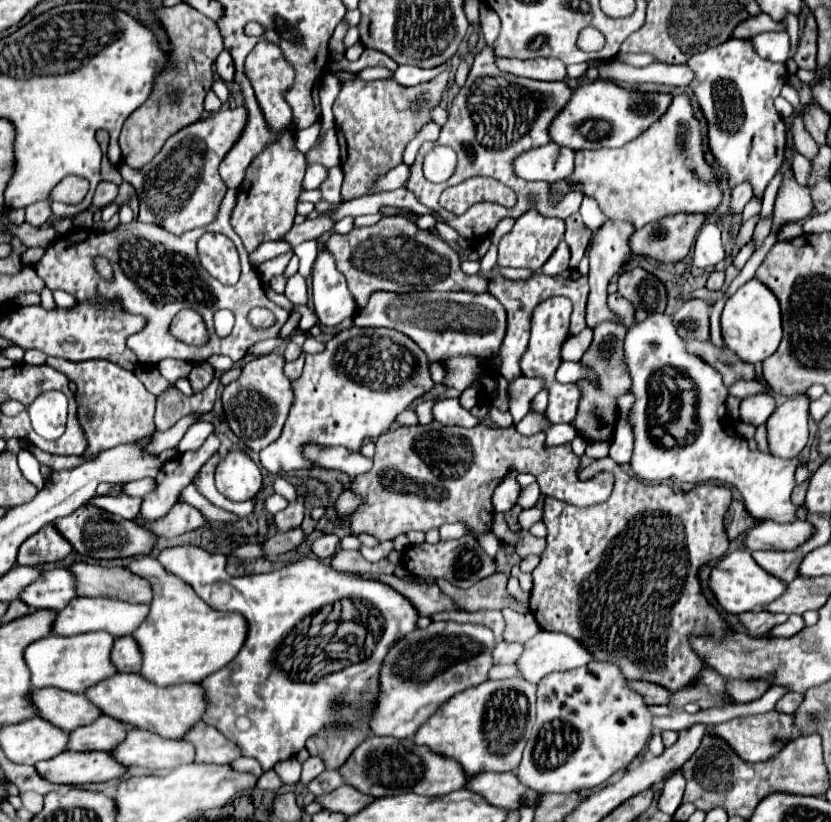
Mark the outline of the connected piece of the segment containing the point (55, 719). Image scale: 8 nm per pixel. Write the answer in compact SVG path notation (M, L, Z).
M43 687L31 691L31 701L39 709L39 717L51 721L55 727L71 733L77 727L93 723L101 717L101 709L95 707L85 693L73 693L57 687Z

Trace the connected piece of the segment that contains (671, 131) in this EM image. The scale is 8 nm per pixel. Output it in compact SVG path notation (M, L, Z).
M685 93L677 95L665 117L633 143L621 149L577 151L577 171L573 171L565 185L553 183L553 189L553 199L561 199L565 191L581 191L597 199L609 219L629 221L635 229L673 213L713 213L723 199L715 169L705 159L701 125Z

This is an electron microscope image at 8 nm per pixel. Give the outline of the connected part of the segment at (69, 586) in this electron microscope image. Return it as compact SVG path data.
M69 569L45 571L35 583L25 587L19 595L31 609L55 609L61 611L77 597L77 581L69 575Z

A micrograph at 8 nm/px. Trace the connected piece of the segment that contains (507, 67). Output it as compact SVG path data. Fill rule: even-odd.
M495 55L495 63L505 73L539 79L539 81L562 81L567 75L565 64L553 57L523 61L523 59L509 59L509 57Z

